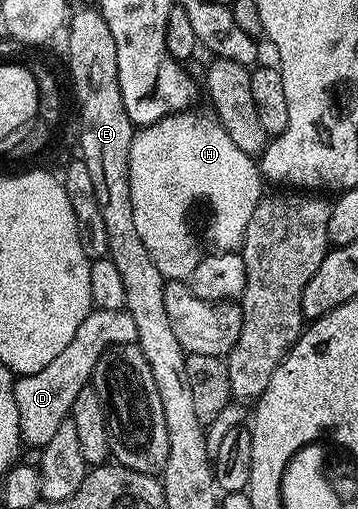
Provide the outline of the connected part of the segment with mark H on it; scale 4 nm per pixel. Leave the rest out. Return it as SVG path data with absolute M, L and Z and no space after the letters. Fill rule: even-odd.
M183 110L166 116L160 122L139 127L132 138L130 151L130 193L132 194L132 218L136 222L136 231L144 241L148 255L160 270L162 279L189 281L192 270L201 262L197 255L193 237L190 237L189 227L185 223L185 207L195 197L211 199L214 212L217 213L215 221L223 226L226 232L222 236L225 244L244 242L244 234L248 230L248 222L252 219L252 210L256 210L259 200L264 195L264 177L259 165L251 156L244 154L232 143L232 138L218 125L213 115L201 116L195 110Z

